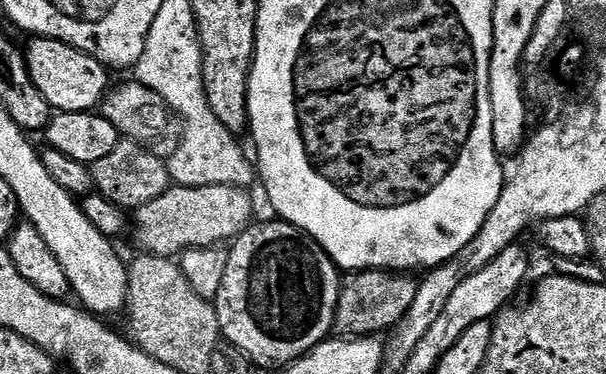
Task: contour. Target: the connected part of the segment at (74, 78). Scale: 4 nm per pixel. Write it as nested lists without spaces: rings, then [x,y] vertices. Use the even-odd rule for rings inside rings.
[[[35,36],[30,41],[25,51],[26,73],[52,111],[85,114],[94,111],[102,103],[103,95],[109,89],[108,71],[97,64],[94,58],[64,42],[54,42],[51,38]]]

